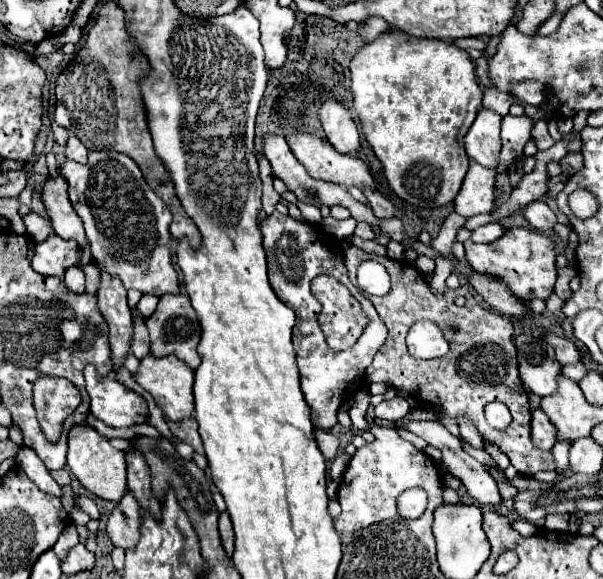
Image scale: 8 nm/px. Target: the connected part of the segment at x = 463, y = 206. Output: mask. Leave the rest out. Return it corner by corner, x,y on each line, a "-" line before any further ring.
469,159
469,171
463,179
463,187
455,197
455,211
463,217
489,213
495,205
493,191
495,191
495,171
477,165
477,161

